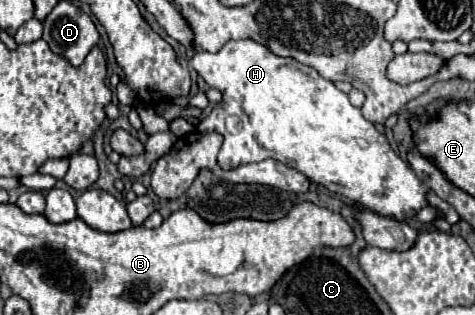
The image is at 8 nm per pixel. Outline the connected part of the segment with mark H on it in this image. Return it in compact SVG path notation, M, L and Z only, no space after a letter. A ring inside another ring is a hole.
M231 40L215 54L197 52L189 64L211 88L217 88L223 94L223 102L217 104L213 112L197 126L199 132L219 132L223 136L223 146L219 152L219 166L223 170L273 158L289 168L303 172L309 180L325 186L327 190L343 194L381 216L405 220L413 218L421 206L427 206L427 188L415 176L415 172L393 152L387 138L375 130L373 122L365 120L361 110L349 102L347 94L337 90L333 82L321 78L315 68L305 66L293 58L277 56L269 50L269 46L253 40ZM227 116L237 116L243 124L241 130L229 132L225 124Z

